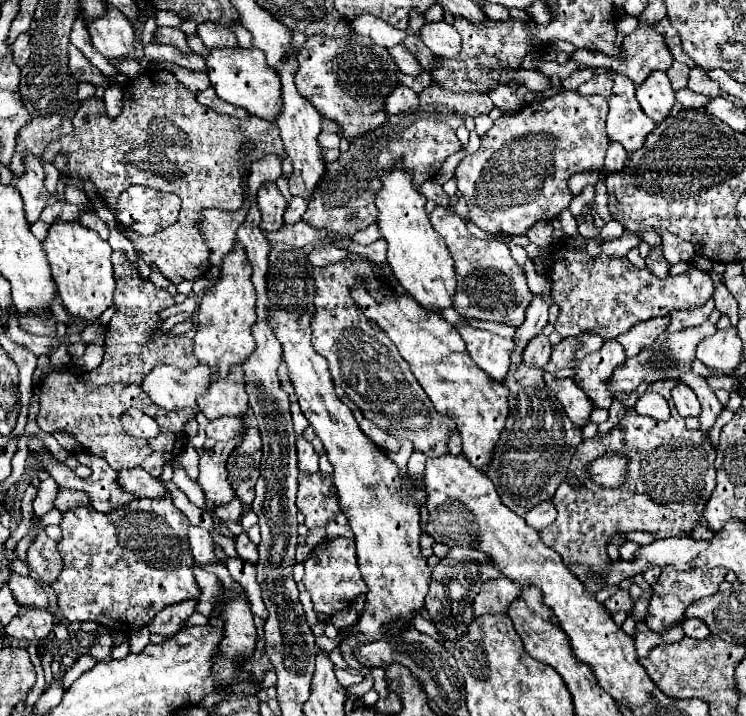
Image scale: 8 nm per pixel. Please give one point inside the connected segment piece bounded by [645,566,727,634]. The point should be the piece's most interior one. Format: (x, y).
(676, 591)

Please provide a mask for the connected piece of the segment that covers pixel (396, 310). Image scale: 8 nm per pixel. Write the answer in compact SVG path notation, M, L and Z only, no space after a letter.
M357 280L351 288L351 298L361 308L361 312L393 340L403 360L411 366L417 382L423 386L427 396L431 398L435 410L439 414L455 420L463 456L471 466L487 472L491 462L491 452L499 442L501 432L505 430L505 418L509 412L507 398L509 392L501 382L491 380L469 356L463 338L457 328L443 320L439 314L425 312L411 300L407 294L399 294L395 290L387 290L379 302L367 292L365 280Z

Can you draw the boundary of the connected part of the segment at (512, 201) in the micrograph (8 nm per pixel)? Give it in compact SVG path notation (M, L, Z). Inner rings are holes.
M563 90L551 98L529 102L513 114L497 118L493 128L481 138L481 148L467 154L455 170L457 188L469 206L473 224L491 234L525 234L539 220L553 220L559 216L573 200L567 190L567 178L575 172L603 168L609 144L609 136L605 132L607 110L607 100L601 96L583 98L577 92Z

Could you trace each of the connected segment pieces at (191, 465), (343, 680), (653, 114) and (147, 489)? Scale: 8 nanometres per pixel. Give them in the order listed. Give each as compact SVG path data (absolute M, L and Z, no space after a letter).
M187 444L183 448L183 452L179 452L177 460L183 464L183 468L187 470L189 478L191 480L197 480L197 474L199 474L199 468L197 468L199 466L199 456L197 456L197 450L191 444Z
M335 666L335 675L339 684L343 688L347 688L353 684L359 684L363 680L363 676L361 674L352 675L346 670L343 670L342 668L337 668L337 666Z
M651 72L651 76L643 84L639 84L637 100L641 110L655 124L663 122L675 104L675 92L671 88L667 72Z
M129 468L129 470L121 470L119 472L119 484L139 496L139 498L163 498L163 496L171 496L165 490L161 480L151 476L147 470L143 468Z

